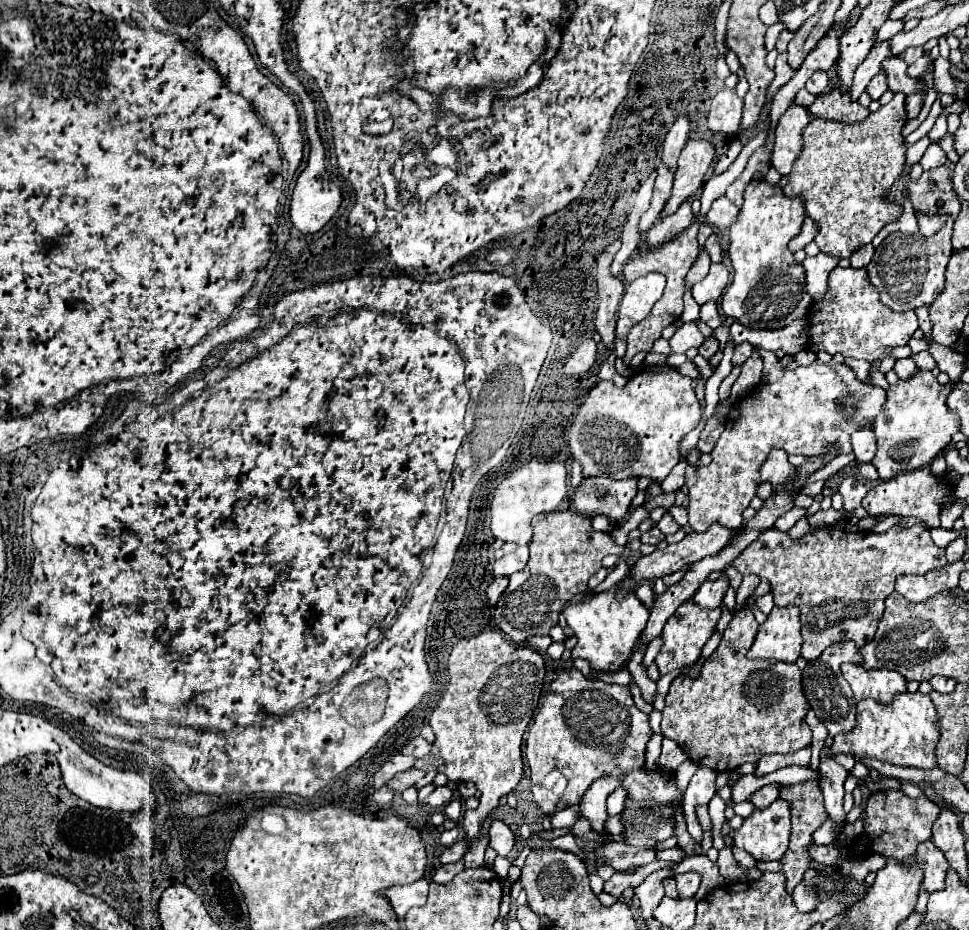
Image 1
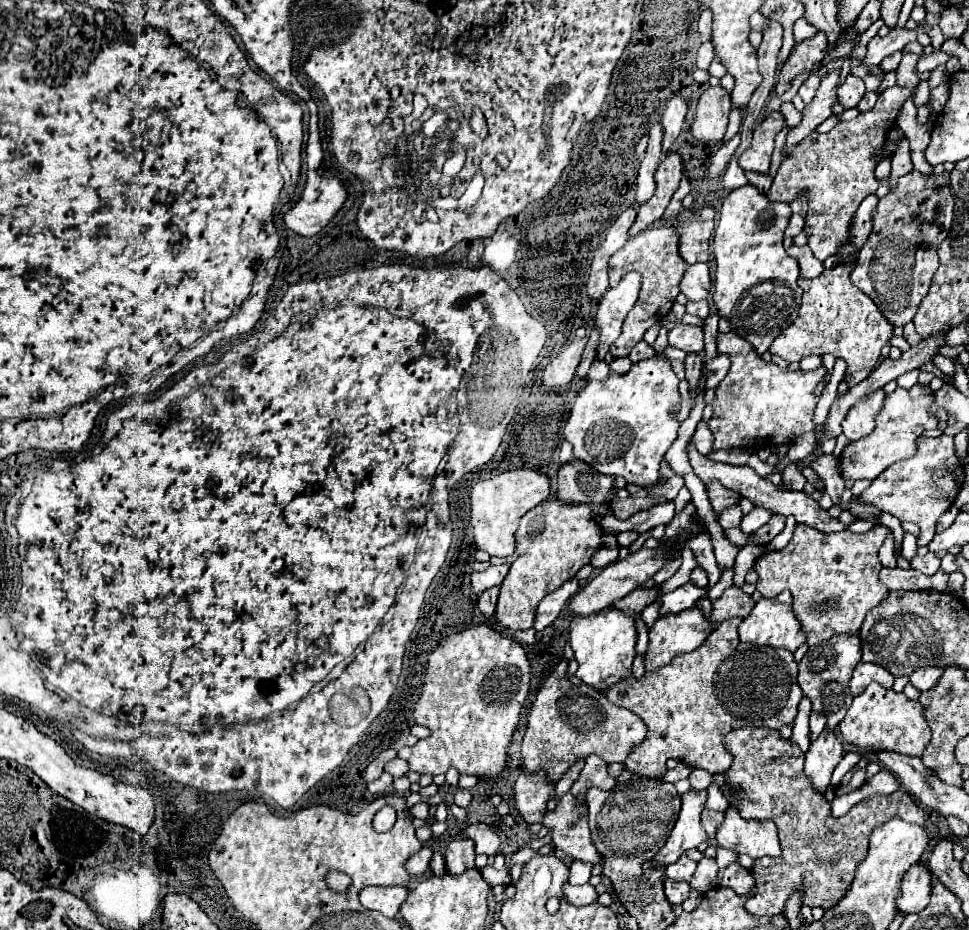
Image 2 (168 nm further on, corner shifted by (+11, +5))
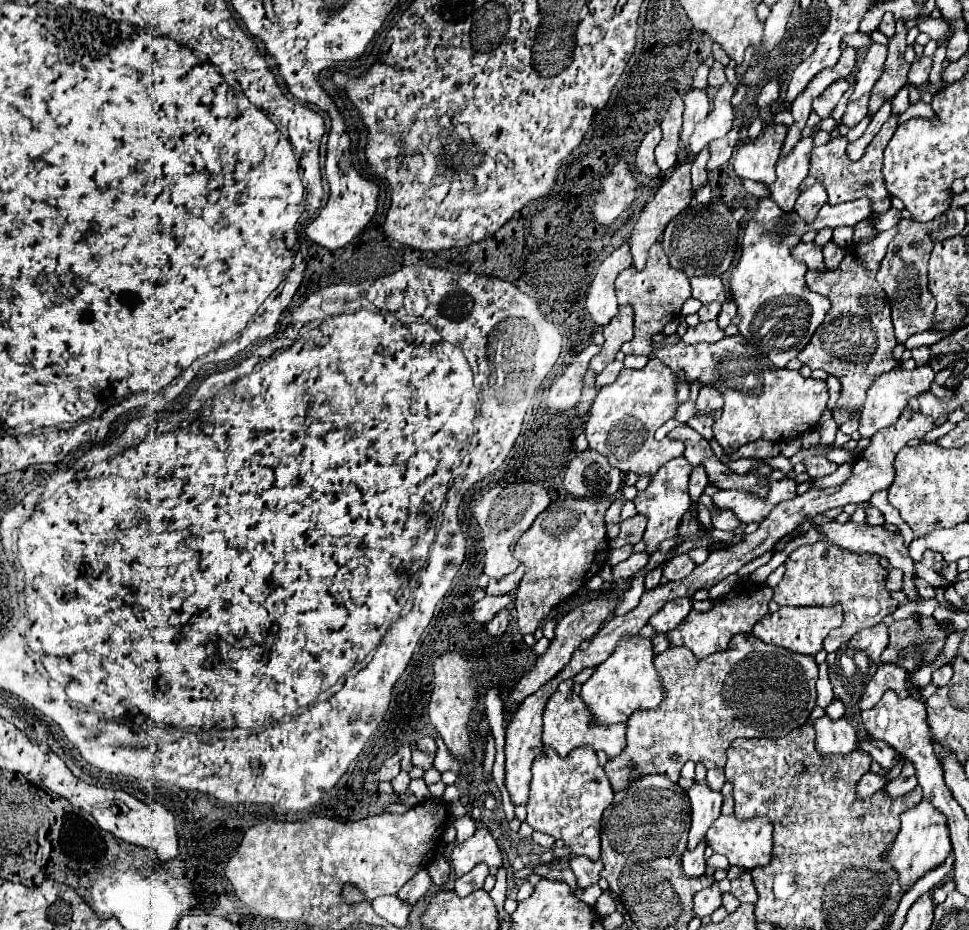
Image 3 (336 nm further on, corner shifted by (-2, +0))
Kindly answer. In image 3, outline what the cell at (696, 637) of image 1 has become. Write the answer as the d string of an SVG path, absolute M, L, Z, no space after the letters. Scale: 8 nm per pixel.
M751 583L737 585L735 597L717 599L715 607L707 613L691 611L687 615L687 619L683 619L673 631L667 633L667 639L669 639L671 647L679 647L679 645L689 647L697 659L703 659L715 651L723 651L735 633L749 633L753 629L753 625L759 619L763 619L765 613L769 613L767 603L771 601L771 595L773 595L773 591L767 585L751 585Z

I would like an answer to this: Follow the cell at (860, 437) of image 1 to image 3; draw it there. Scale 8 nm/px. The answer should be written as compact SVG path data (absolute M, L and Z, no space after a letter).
M929 365L917 367L913 371L905 371L901 367L895 367L893 371L881 375L881 379L877 379L877 383L873 383L873 387L869 389L869 395L867 395L865 405L861 409L861 419L859 419L861 437L873 437L877 431L893 425L899 419L901 411L905 409L905 405L911 397L917 397L923 391L929 391L933 377L935 377L935 371Z

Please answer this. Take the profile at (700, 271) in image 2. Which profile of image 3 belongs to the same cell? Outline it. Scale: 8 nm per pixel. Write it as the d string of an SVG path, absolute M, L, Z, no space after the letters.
M717 275L691 277L691 289L693 289L693 297L699 299L703 305L709 305L713 301L719 301L719 303L725 301L725 289Z

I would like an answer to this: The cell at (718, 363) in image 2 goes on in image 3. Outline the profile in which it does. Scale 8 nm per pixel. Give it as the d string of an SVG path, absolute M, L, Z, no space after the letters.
M703 385L697 397L697 413L711 413L723 407L723 395L713 385Z

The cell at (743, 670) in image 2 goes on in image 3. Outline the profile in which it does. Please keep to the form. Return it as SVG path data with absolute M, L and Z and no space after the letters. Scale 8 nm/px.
M737 633L729 647L705 659L697 659L687 647L667 649L655 655L655 669L665 689L665 699L655 709L639 709L627 721L627 747L617 757L605 763L605 775L613 791L623 791L635 779L659 773L673 783L679 781L679 771L687 761L703 763L707 769L723 769L727 763L727 749L737 737L785 737L789 731L801 727L815 707L817 663L809 655L791 653L777 645L767 645L751 633Z

